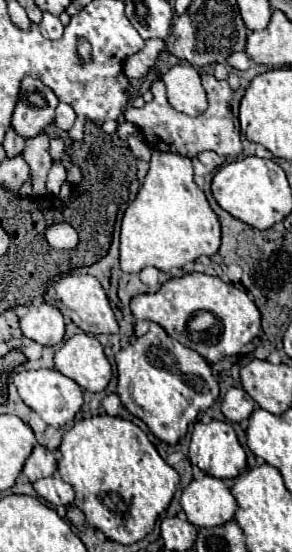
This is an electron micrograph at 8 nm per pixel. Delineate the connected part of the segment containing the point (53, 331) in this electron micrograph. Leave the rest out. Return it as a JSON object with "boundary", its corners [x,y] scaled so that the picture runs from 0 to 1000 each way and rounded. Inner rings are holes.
{"boundary":[[[106,553],[72,574],[72,600],[140,625],[195,625],[223,607],[223,574],[188,553]]]}

